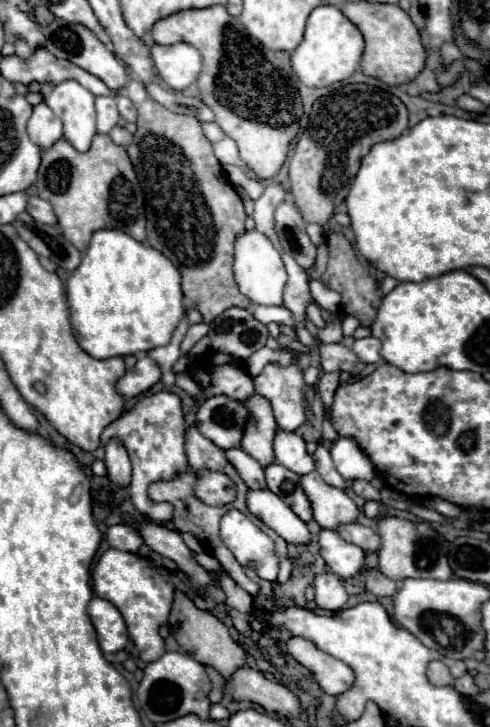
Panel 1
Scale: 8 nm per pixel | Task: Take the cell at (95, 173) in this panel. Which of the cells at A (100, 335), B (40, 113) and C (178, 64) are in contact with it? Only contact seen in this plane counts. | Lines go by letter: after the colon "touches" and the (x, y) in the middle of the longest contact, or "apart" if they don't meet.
A: touches (117, 231)
B: touches (53, 144)
C: apart

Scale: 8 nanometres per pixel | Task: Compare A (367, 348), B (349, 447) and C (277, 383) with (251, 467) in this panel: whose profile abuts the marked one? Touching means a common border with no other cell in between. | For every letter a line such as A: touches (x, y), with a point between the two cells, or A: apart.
A: apart
B: apart
C: apart

